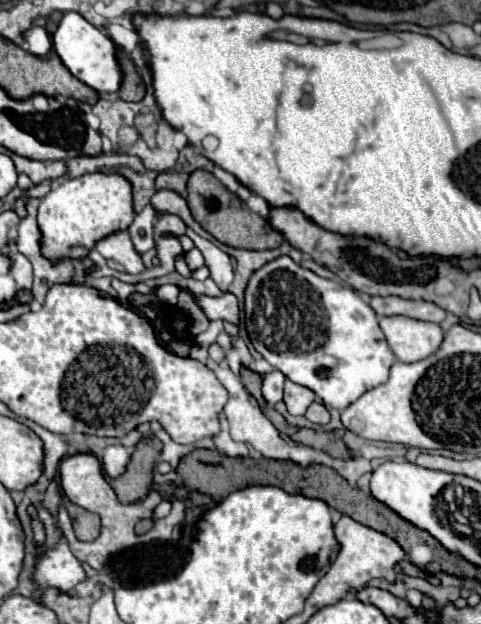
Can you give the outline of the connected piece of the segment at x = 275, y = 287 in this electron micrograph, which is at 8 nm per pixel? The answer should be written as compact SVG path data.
M279 256L253 272L245 290L245 328L255 350L273 368L279 368L291 382L313 390L327 408L335 410L345 410L367 390L385 384L395 362L371 306L355 290L301 268L289 256Z

